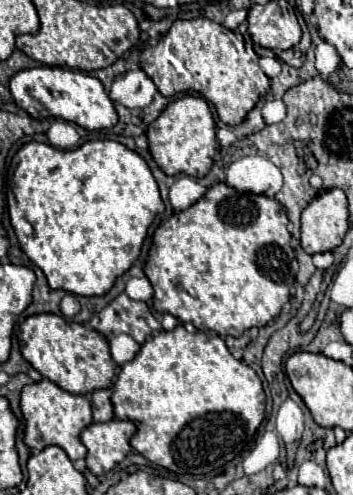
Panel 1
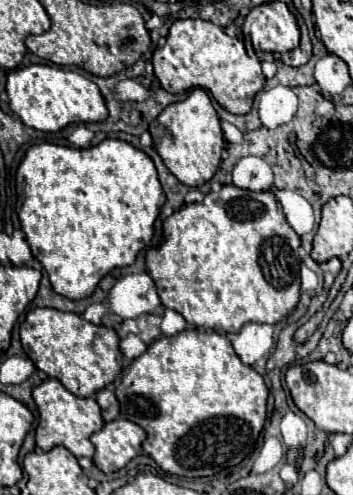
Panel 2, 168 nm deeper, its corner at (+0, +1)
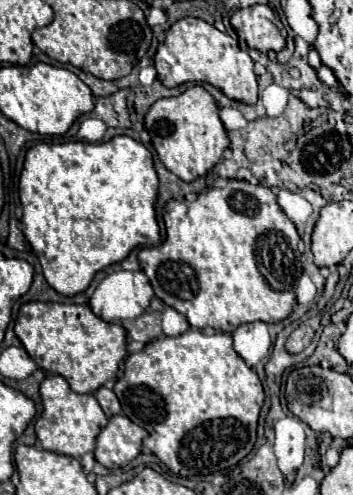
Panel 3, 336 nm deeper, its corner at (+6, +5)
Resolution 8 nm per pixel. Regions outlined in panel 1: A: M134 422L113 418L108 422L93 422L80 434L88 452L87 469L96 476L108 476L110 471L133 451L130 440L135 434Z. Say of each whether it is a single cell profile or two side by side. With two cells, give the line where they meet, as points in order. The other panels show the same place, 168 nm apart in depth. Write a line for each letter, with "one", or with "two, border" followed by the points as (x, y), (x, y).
A: one

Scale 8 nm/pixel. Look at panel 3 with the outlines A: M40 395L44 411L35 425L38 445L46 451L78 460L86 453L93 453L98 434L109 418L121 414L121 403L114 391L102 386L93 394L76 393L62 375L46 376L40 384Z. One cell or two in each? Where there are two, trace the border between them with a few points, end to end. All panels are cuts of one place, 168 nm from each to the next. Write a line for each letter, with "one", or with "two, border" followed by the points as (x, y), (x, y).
A: two, border (93, 393), (101, 410), (109, 417)

